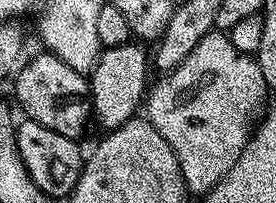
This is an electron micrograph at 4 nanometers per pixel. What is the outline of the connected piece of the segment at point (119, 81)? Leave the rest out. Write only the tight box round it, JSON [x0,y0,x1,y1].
[89,43,149,131]

